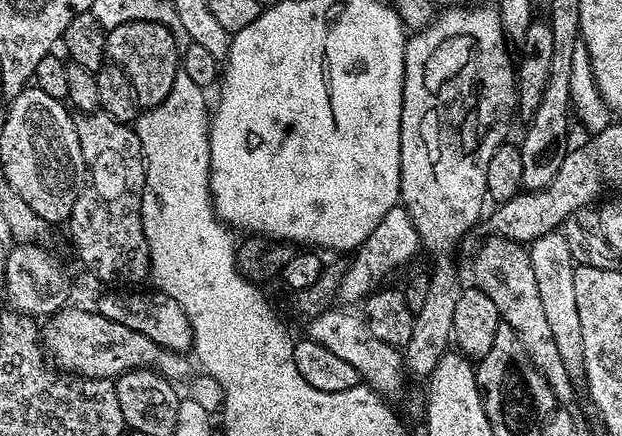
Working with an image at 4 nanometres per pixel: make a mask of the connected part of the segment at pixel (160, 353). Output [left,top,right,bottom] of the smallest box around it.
[43,309,190,384]

